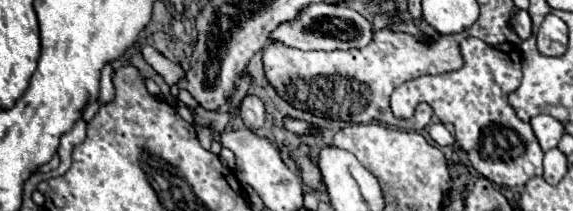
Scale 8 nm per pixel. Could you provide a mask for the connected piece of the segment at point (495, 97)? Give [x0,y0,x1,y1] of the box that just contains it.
[391,38,543,186]

